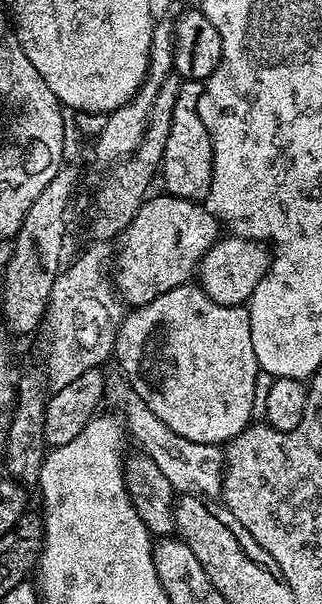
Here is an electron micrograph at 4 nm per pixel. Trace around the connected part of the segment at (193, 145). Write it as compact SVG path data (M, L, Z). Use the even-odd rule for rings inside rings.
M184 81L173 108L173 119L169 128L169 139L161 168L161 181L170 196L177 199L189 199L203 203L210 193L210 181L213 179L214 147L208 122L198 113L199 100L205 97L205 85L202 81Z

